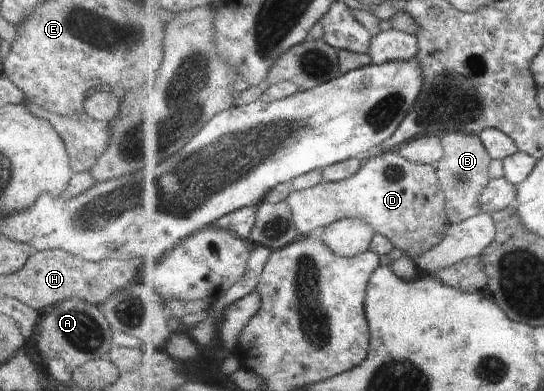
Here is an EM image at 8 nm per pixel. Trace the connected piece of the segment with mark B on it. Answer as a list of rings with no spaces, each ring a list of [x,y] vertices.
[[[450,132],[442,138],[445,142],[445,156],[436,168],[448,199],[450,219],[452,224],[457,224],[481,213],[480,198],[492,180],[490,165],[493,157],[485,141],[478,134]]]

